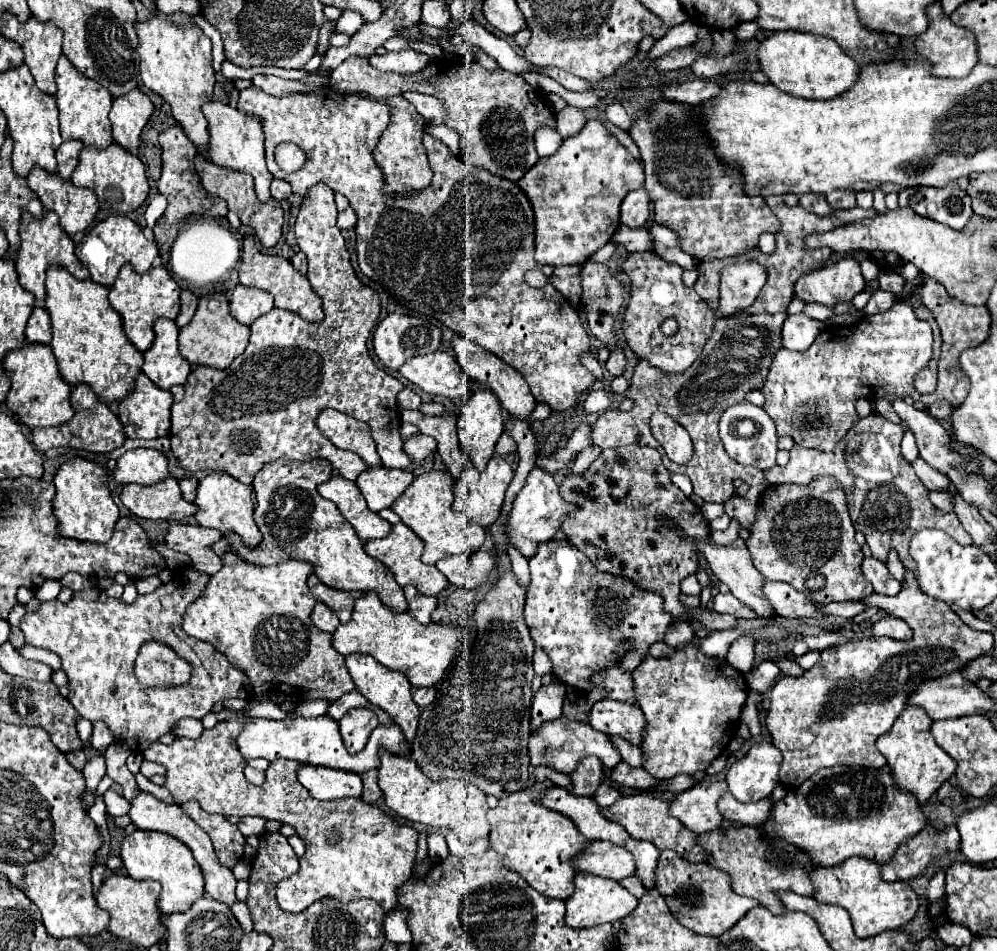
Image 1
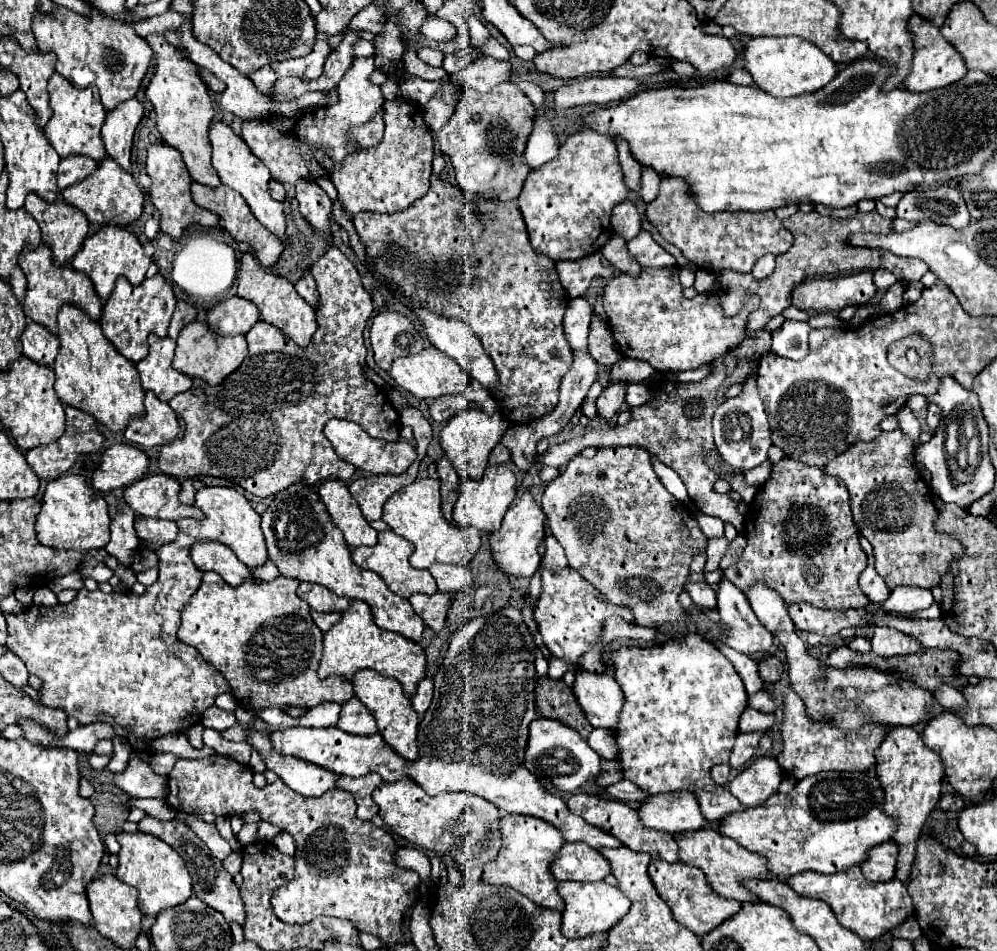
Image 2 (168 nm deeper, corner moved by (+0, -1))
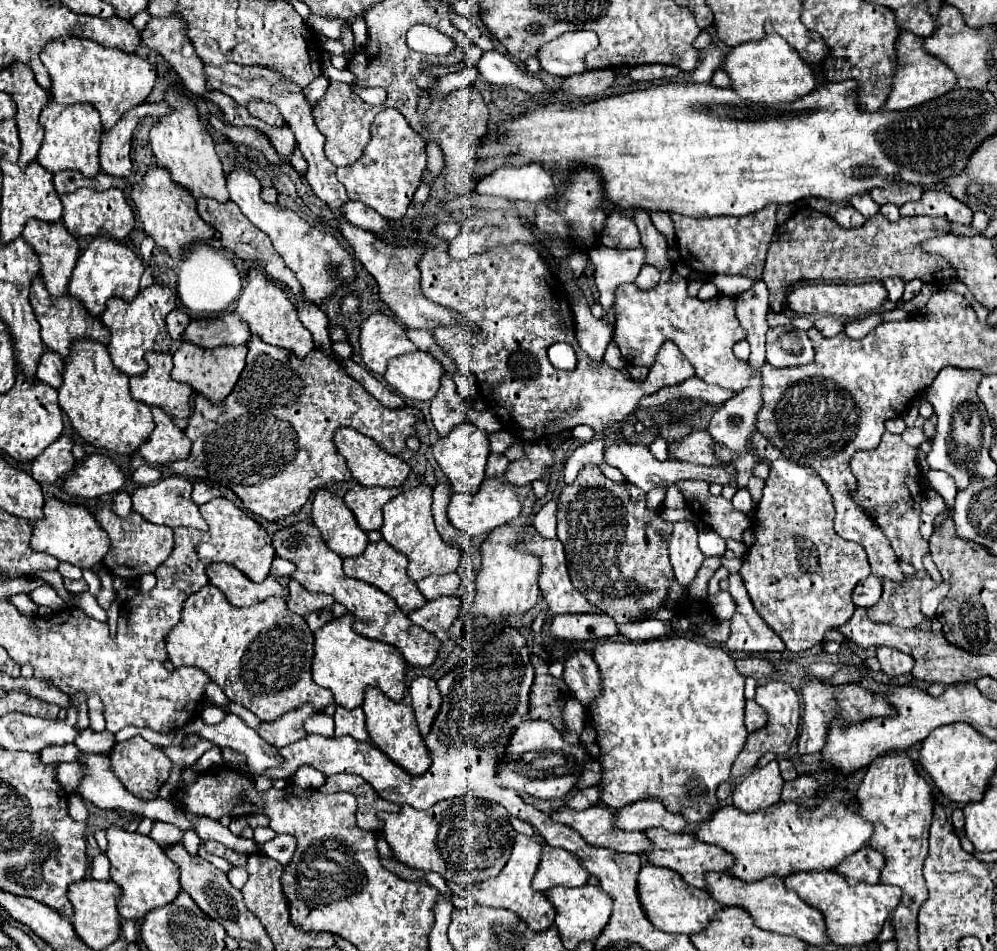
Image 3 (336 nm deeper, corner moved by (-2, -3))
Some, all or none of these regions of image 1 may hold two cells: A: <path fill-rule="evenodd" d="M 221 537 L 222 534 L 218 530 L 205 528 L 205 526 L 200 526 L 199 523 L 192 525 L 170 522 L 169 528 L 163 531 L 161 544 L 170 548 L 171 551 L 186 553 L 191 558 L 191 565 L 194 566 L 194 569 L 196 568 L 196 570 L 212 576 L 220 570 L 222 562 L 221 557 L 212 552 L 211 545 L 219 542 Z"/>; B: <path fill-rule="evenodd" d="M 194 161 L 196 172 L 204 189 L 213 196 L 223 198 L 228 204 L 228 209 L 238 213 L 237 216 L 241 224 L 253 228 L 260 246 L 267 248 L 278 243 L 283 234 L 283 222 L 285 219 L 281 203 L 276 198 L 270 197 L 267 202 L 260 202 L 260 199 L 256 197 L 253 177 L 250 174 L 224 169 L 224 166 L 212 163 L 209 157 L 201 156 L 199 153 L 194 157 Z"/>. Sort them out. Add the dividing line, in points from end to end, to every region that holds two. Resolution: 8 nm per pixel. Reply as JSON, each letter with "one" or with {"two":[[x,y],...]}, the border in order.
{"A":"one","B":"one"}

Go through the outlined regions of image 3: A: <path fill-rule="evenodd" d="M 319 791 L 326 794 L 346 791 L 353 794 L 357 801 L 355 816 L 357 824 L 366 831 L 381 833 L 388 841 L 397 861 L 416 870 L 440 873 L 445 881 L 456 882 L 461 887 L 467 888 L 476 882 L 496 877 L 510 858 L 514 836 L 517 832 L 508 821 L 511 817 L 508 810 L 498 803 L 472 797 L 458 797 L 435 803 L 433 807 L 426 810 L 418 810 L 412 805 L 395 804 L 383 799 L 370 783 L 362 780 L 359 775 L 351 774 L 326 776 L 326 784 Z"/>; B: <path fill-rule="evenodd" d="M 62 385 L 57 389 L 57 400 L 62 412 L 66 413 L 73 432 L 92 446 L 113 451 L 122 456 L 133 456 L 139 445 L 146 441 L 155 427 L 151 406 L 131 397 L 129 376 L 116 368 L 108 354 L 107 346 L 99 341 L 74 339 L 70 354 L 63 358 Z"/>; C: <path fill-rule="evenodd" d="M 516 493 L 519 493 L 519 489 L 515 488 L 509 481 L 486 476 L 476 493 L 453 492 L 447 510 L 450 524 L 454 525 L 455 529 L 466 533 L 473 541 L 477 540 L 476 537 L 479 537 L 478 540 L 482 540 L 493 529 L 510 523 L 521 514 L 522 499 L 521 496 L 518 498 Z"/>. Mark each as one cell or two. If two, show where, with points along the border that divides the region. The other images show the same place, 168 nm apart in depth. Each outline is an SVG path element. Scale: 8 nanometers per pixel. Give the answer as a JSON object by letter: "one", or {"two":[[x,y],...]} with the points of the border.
{"A":{"two":[[399,804],[395,811],[380,811],[377,814],[377,817],[382,822],[381,833]]},"B":"one","C":"one"}

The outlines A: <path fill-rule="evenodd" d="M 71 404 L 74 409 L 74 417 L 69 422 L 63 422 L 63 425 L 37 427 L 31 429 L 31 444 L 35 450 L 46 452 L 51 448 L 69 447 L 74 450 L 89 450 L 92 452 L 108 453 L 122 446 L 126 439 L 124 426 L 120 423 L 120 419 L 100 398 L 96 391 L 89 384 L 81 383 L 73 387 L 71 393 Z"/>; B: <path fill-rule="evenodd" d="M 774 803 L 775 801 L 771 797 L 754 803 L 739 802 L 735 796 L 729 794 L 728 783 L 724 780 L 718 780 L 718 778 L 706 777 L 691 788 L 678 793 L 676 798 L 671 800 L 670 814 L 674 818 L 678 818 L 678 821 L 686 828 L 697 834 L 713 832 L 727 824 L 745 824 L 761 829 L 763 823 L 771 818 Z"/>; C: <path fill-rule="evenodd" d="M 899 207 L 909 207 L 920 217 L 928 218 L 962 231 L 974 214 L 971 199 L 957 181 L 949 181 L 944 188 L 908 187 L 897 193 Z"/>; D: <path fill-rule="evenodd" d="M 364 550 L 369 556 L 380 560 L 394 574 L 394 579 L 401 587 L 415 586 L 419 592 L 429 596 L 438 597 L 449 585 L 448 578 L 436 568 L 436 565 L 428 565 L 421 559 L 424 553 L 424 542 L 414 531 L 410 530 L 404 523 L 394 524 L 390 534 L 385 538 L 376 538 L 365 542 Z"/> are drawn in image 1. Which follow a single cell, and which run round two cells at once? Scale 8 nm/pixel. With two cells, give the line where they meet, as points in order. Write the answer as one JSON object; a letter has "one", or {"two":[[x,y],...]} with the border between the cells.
{"A":"one","B":{"two":[[728,793],[717,802],[717,809],[728,823]]},"C":"one","D":"one"}

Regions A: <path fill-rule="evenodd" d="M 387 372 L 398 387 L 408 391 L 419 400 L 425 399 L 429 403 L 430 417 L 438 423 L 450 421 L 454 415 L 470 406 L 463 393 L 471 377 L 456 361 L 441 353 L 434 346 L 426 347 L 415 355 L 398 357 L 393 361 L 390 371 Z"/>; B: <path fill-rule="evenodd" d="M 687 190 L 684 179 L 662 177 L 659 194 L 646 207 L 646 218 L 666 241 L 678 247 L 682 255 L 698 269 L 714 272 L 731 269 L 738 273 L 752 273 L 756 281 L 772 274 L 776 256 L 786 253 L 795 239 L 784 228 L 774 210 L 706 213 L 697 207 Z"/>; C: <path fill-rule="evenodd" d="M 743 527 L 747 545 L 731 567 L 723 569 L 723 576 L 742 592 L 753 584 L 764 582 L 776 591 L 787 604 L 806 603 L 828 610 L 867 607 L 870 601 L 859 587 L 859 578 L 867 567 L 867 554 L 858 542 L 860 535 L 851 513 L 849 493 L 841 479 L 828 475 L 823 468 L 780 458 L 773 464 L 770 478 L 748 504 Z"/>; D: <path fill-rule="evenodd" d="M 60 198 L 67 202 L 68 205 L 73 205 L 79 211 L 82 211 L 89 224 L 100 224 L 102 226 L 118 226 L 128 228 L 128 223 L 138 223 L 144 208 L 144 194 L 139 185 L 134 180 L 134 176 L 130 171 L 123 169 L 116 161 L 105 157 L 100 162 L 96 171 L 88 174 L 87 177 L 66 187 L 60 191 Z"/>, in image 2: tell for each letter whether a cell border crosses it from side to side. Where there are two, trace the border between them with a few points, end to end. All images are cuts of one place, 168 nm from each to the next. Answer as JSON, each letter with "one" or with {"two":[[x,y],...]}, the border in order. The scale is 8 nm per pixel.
{"A":{"two":[[462,394],[442,394],[428,402]]},"B":{"two":[[775,256],[771,253],[764,254],[753,265],[751,272]]},"C":"one","D":"one"}

